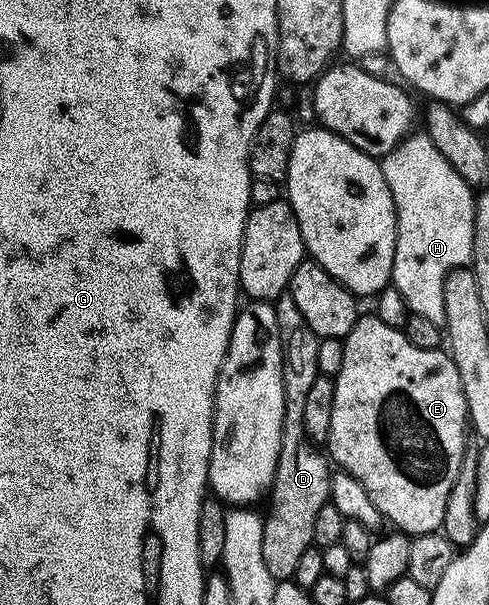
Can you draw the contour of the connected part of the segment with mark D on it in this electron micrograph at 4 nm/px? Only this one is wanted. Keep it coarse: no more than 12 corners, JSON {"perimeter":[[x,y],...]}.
{"perimeter":[[289,293],[284,421],[265,512],[264,566],[293,580],[330,502],[331,464],[305,435],[319,337]]}

